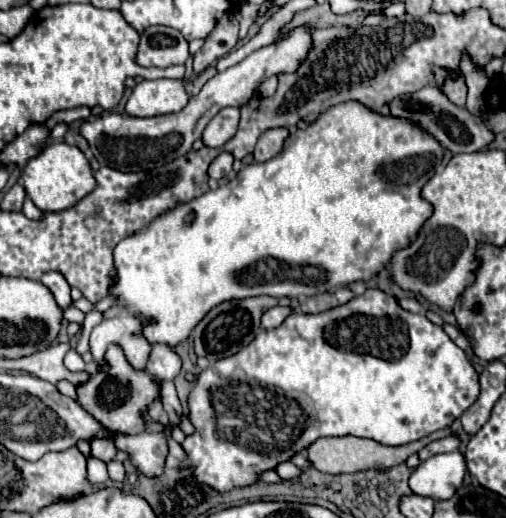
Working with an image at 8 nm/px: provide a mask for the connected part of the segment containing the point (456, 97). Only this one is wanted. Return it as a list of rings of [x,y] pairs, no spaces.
[[[460,76],[456,82],[452,82],[452,80],[448,80],[446,82],[446,86],[442,86],[440,88],[446,96],[448,96],[448,100],[452,100],[456,106],[464,106],[464,102],[466,102],[466,84],[464,84],[464,78]]]

